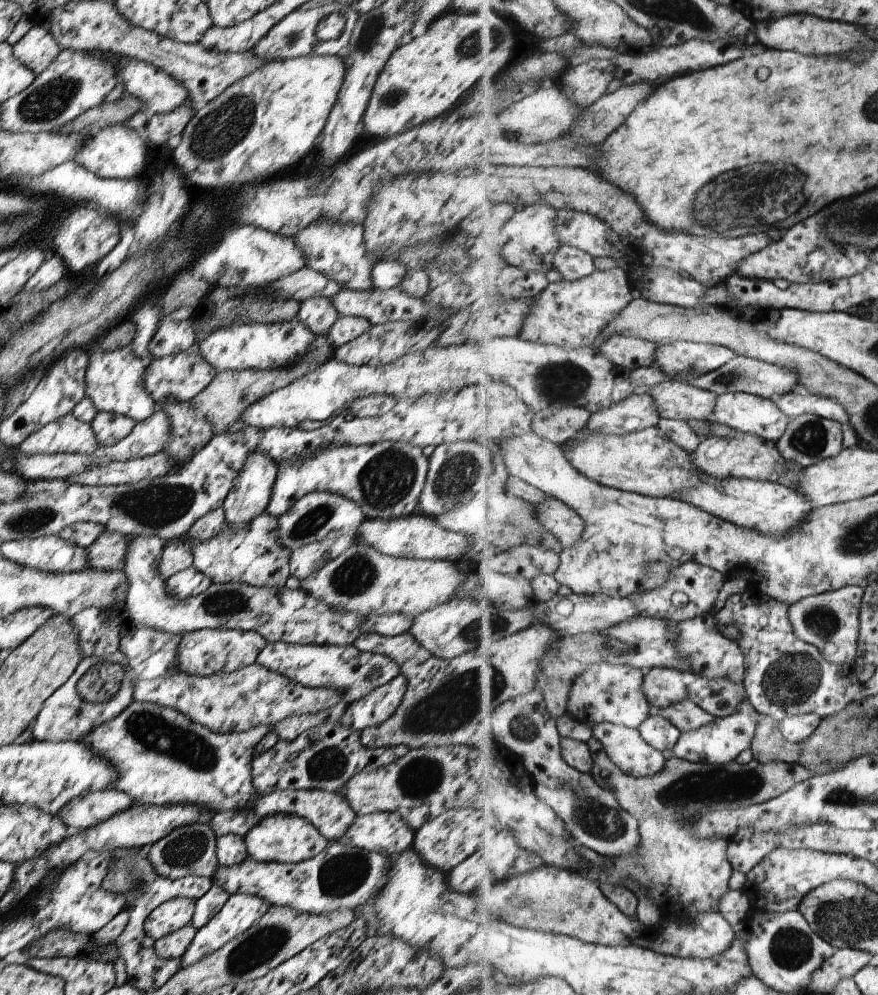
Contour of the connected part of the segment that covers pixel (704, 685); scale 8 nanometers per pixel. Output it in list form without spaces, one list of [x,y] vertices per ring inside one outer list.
[[[699,678],[688,685],[688,698],[714,717],[736,714],[738,706],[747,697],[744,683],[733,682],[730,678]]]

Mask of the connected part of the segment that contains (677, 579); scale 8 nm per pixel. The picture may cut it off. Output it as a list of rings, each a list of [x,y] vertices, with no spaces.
[[[689,561],[673,570],[672,577],[669,582],[665,583],[665,586],[635,593],[628,597],[637,605],[643,616],[681,622],[713,610],[715,598],[719,596],[719,590],[725,584],[726,579],[727,576],[708,564],[702,565],[697,561]]]

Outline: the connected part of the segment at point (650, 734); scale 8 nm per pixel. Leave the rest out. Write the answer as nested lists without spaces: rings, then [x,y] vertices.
[[[653,711],[639,728],[643,738],[657,750],[672,749],[680,740],[682,732],[668,718]]]

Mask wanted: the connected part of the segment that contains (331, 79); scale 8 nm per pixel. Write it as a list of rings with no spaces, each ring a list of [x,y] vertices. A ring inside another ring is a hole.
[[[311,53],[282,61],[267,61],[259,65],[255,70],[233,82],[232,85],[222,90],[221,94],[206,102],[201,109],[192,114],[192,117],[186,122],[185,128],[181,132],[181,142],[172,150],[172,164],[175,164],[175,168],[180,170],[185,182],[191,182],[193,186],[201,186],[201,188],[227,188],[229,184],[237,184],[239,186],[239,184],[249,184],[249,182],[255,182],[255,180],[257,180],[255,183],[259,184],[261,180],[269,178],[273,172],[279,172],[279,170],[291,166],[293,162],[297,162],[299,158],[303,158],[305,152],[313,146],[315,138],[323,130],[328,114],[337,100],[337,93],[343,82],[346,67],[339,53],[335,55]]]

